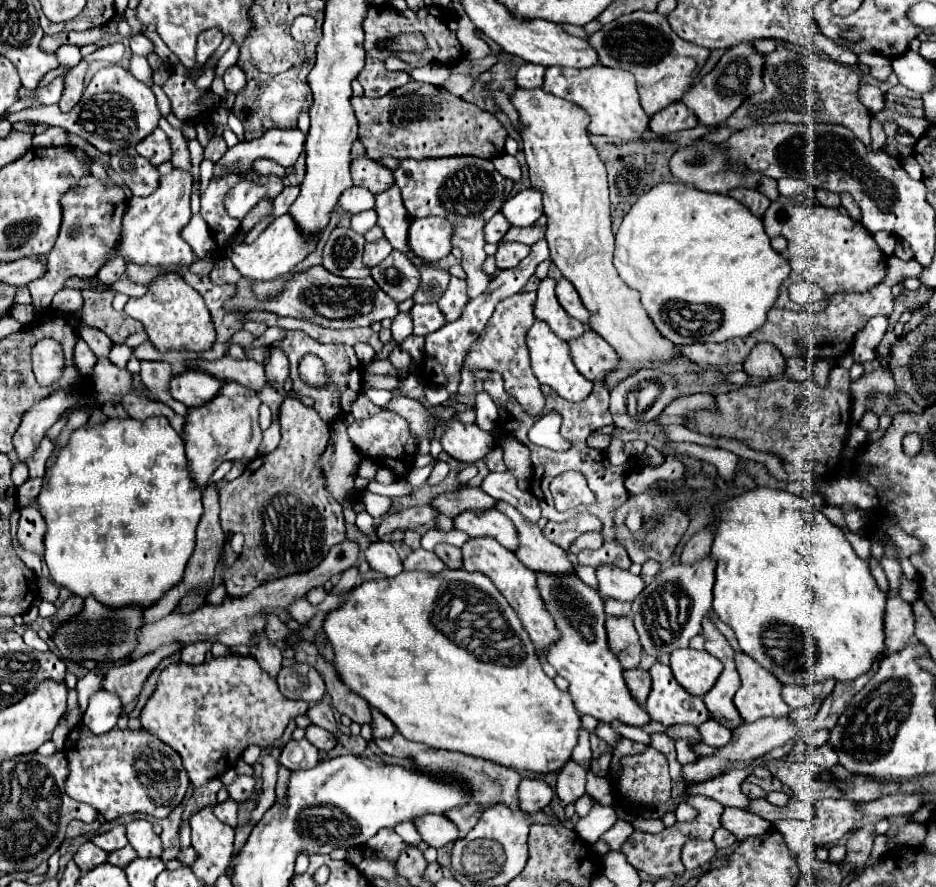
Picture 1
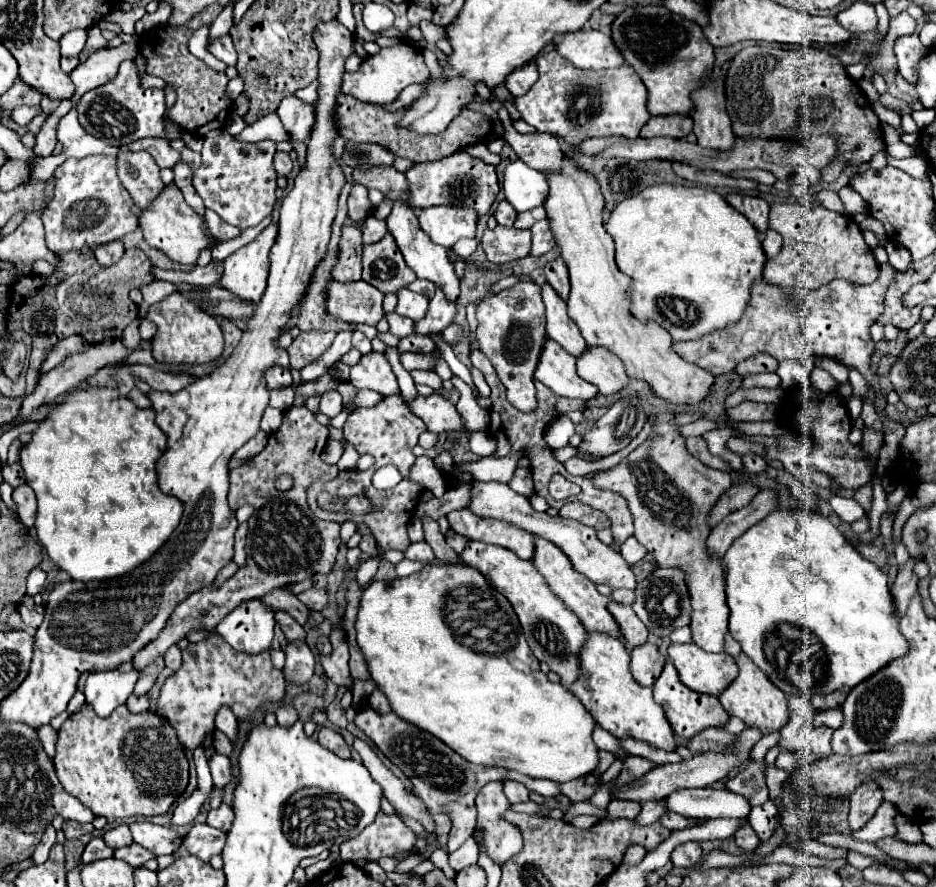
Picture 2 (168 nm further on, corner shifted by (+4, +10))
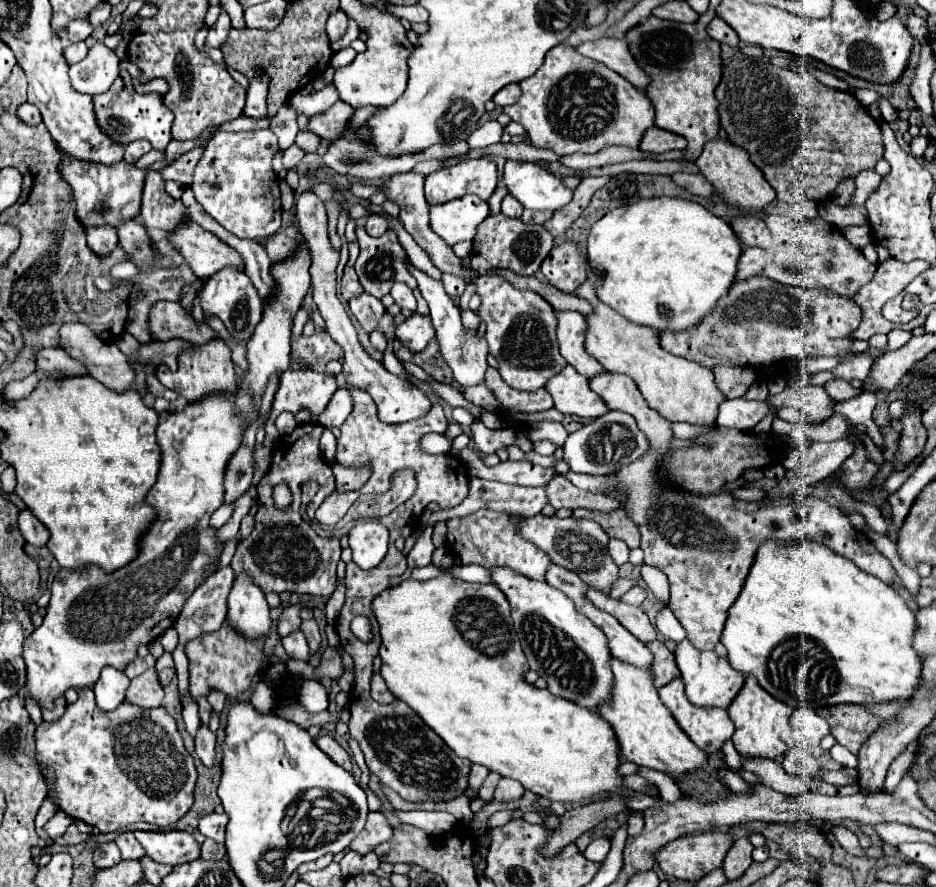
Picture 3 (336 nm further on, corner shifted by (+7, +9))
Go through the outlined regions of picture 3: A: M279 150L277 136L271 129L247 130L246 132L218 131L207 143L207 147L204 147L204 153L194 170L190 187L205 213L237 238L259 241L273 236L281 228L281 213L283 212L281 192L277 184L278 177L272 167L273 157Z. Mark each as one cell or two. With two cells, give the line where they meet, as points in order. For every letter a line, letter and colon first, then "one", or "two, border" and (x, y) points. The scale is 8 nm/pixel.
A: one

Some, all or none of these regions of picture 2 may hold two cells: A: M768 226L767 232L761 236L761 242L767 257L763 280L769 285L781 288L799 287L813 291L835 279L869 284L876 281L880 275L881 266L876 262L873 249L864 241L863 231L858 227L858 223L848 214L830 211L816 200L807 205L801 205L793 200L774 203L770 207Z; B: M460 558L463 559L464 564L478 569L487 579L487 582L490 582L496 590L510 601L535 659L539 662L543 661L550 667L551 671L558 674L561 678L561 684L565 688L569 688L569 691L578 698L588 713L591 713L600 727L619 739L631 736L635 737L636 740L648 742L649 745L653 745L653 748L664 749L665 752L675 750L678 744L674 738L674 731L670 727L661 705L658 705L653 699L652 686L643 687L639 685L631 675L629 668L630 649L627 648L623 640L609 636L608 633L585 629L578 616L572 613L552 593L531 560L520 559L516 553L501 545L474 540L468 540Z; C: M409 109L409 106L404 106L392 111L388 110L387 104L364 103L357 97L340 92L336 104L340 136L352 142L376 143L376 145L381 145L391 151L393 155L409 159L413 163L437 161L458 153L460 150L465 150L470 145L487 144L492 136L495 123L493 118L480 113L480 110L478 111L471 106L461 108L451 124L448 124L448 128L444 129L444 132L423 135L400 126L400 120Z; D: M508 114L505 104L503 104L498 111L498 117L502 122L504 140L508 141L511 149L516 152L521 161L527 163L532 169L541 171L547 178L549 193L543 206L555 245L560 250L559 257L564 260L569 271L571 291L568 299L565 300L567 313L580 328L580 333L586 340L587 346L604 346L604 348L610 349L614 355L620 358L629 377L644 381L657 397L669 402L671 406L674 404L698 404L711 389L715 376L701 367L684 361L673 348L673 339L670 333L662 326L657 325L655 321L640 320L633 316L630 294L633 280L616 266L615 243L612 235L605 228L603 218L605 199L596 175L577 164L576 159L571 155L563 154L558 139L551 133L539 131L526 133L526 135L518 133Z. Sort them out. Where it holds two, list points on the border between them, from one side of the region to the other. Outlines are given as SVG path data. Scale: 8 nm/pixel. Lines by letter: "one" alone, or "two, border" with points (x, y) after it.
A: two, border (769, 229), (775, 230), (781, 236), (782, 242), (780, 249), (773, 256), (767, 258)
B: two, border (587, 630), (585, 639), (577, 653), (578, 675), (569, 687)
C: one
D: two, border (563, 154), (560, 166), (556, 170), (543, 169), (541, 171)

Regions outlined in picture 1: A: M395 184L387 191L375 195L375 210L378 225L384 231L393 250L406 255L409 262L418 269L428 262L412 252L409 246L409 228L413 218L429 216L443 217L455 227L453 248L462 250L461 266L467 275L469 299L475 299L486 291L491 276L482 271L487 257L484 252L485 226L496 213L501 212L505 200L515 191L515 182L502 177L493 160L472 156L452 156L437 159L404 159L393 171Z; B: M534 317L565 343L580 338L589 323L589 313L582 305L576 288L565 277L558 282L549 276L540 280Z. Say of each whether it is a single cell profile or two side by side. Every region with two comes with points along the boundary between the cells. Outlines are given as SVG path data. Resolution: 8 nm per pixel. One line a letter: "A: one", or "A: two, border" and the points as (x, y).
A: two, border (395, 184), (399, 189), (403, 206), (413, 217)
B: two, border (557, 282), (554, 286), (554, 294), (557, 301), (571, 316), (577, 318), (585, 325)

